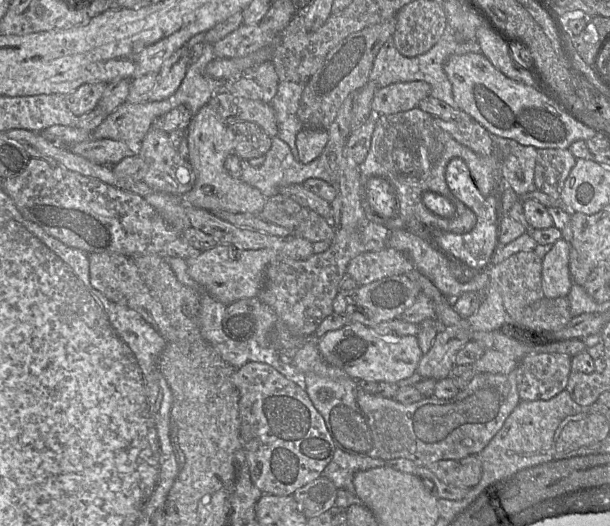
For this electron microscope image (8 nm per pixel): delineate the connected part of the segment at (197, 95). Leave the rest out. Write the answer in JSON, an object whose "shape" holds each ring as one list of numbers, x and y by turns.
{"shape":[[205,43,203,54,188,66,179,88,170,96,169,103,172,109,184,105,195,115,215,95,218,88,229,83,206,75,205,68,214,59,214,44]]}

